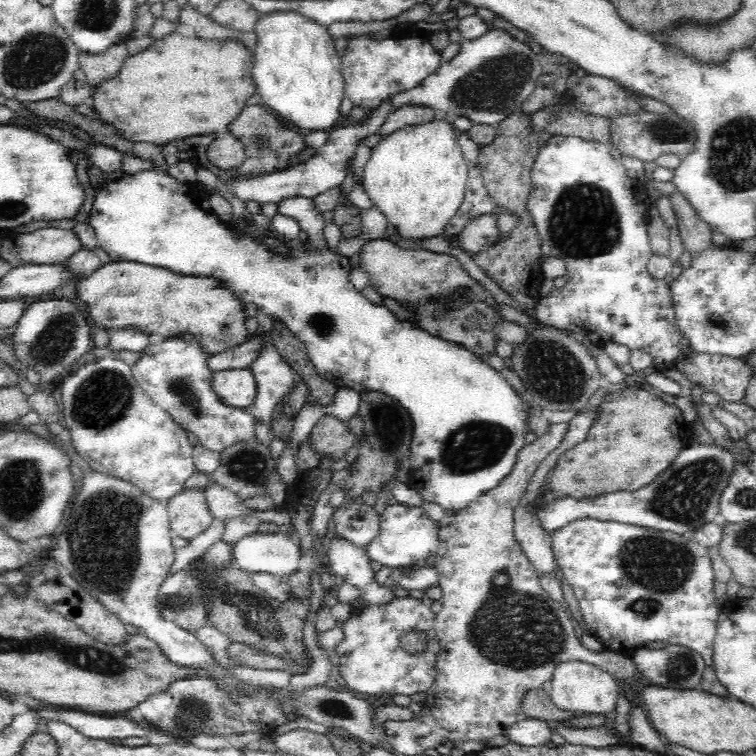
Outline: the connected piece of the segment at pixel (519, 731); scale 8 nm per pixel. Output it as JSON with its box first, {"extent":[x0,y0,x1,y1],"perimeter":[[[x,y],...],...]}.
{"extent":[506,717,553,747],"perimeter":[[[526,717],[524,720],[510,725],[506,734],[510,741],[531,747],[546,744],[550,741],[553,731],[551,722]]]}

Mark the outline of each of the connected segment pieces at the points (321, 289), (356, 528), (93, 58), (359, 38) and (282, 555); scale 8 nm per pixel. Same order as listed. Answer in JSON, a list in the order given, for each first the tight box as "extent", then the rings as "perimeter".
[{"extent":[88,167,533,512],"perimeter":[[[152,167],[142,170],[142,172],[136,172],[136,174],[123,174],[118,176],[118,178],[112,178],[112,180],[106,179],[106,183],[100,184],[98,188],[95,188],[94,202],[92,202],[92,208],[90,208],[90,214],[88,214],[88,222],[94,228],[97,245],[109,254],[111,262],[134,261],[142,265],[168,269],[178,274],[184,274],[184,276],[211,278],[219,286],[222,286],[224,291],[234,295],[236,300],[243,304],[254,304],[258,312],[270,316],[270,318],[278,321],[286,330],[290,331],[307,348],[309,363],[320,378],[335,384],[338,389],[343,387],[352,388],[362,393],[373,390],[395,398],[405,408],[406,412],[410,413],[414,427],[414,436],[412,436],[410,456],[408,458],[410,478],[408,478],[406,483],[409,487],[418,491],[425,502],[438,504],[446,512],[456,512],[463,510],[470,502],[496,488],[512,472],[518,458],[518,452],[525,446],[524,436],[530,432],[530,410],[532,410],[533,404],[526,401],[517,390],[514,390],[514,387],[510,386],[509,382],[506,382],[503,374],[488,365],[486,359],[479,357],[474,351],[466,349],[462,343],[438,338],[438,335],[428,333],[410,318],[400,320],[392,310],[388,310],[384,305],[379,306],[374,304],[374,302],[370,302],[368,298],[364,298],[358,292],[356,286],[353,286],[348,279],[351,269],[349,258],[330,250],[330,246],[328,246],[323,234],[328,218],[325,218],[323,214],[320,216],[320,214],[315,213],[310,198],[286,198],[285,201],[277,205],[277,211],[280,214],[293,217],[298,222],[300,229],[307,233],[307,240],[304,244],[299,249],[291,248],[288,254],[278,254],[278,252],[274,252],[274,250],[264,245],[262,246],[260,242],[255,242],[254,238],[248,236],[246,232],[232,229],[232,227],[226,225],[226,222],[214,213],[208,198],[204,193],[196,189],[194,183],[179,183],[174,177],[166,174],[164,168]]]},{"extent":[333,501,380,549],"perimeter":[[[346,501],[333,514],[334,532],[359,549],[366,549],[378,537],[380,515],[373,506],[357,501]]]},{"extent":[79,43,128,88],"perimeter":[[[124,43],[112,45],[100,54],[81,52],[79,68],[85,72],[85,76],[94,88],[104,80],[114,78],[114,74],[118,74],[128,56]]]},{"extent":[341,34,441,111],"perimeter":[[[371,34],[355,35],[351,37],[341,60],[345,96],[350,98],[353,106],[364,108],[366,111],[372,110],[379,107],[382,102],[390,97],[392,98],[398,93],[420,86],[427,77],[430,77],[435,72],[441,63],[441,54],[424,38],[400,38],[400,40],[394,40],[394,36],[390,36],[385,40],[379,41],[374,40]]]},{"extent":[231,529,301,578],"perimeter":[[[284,529],[278,533],[262,534],[260,532],[248,532],[238,540],[231,541],[232,561],[235,565],[246,572],[256,574],[270,574],[274,577],[284,578],[296,573],[299,570],[301,549],[297,539],[291,539]]]}]

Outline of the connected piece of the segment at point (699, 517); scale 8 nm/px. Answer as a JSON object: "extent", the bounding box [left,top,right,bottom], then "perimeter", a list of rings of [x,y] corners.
{"extent":[537,440,736,537],"perimeter":[[[691,440],[674,462],[652,482],[638,492],[606,494],[596,499],[575,500],[562,498],[550,504],[541,505],[537,517],[550,534],[562,526],[582,518],[594,518],[602,522],[622,522],[691,537],[697,529],[719,518],[719,500],[727,478],[736,463],[729,450],[716,445]]]}

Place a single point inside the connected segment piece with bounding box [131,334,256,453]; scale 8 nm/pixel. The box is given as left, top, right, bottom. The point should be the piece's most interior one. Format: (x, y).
(174, 373)

